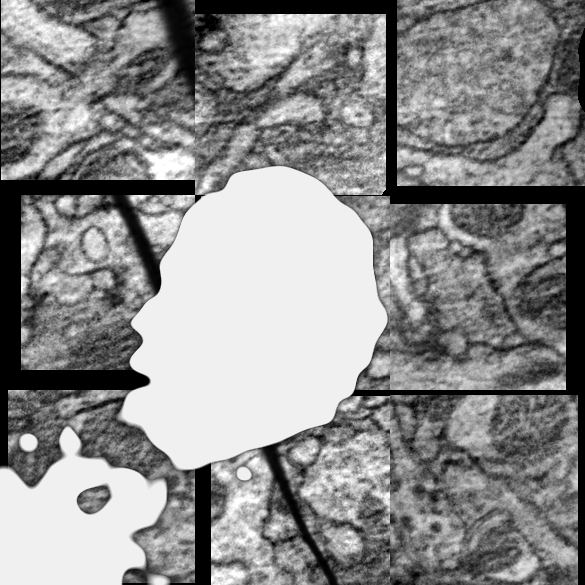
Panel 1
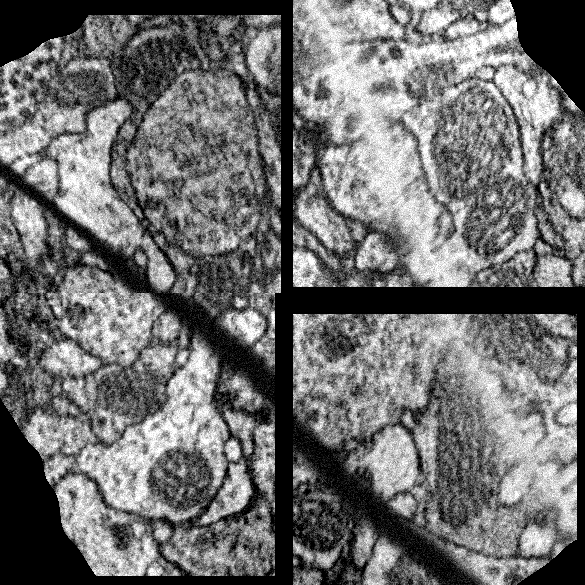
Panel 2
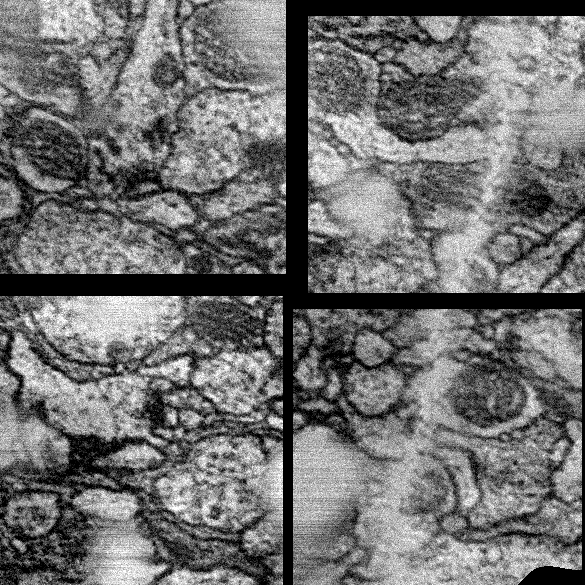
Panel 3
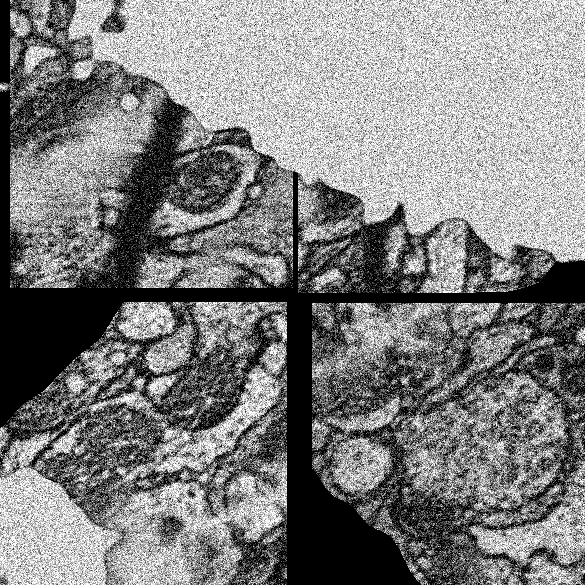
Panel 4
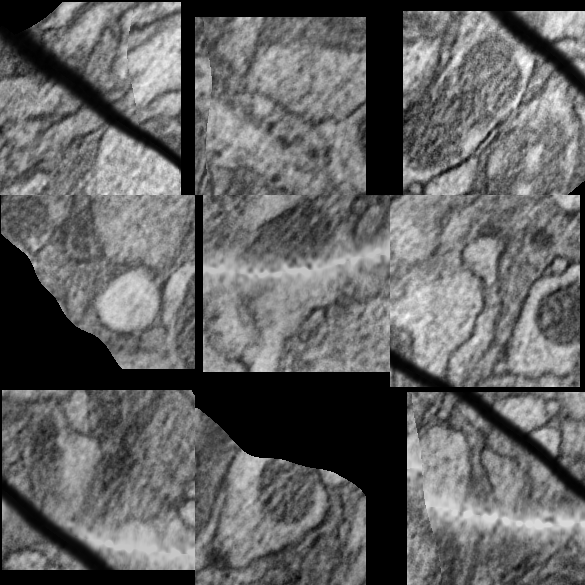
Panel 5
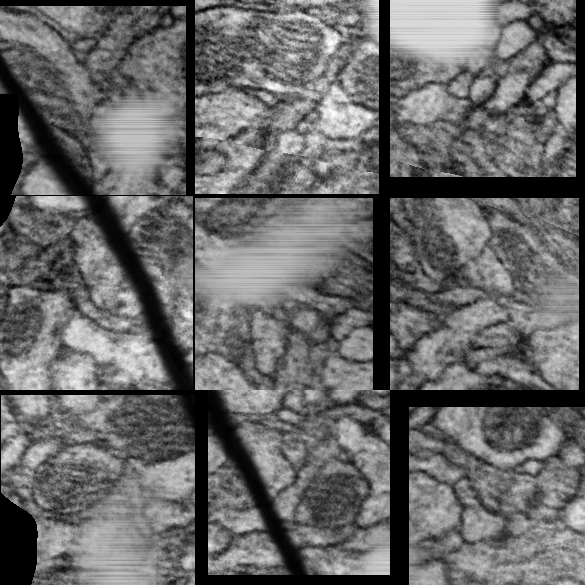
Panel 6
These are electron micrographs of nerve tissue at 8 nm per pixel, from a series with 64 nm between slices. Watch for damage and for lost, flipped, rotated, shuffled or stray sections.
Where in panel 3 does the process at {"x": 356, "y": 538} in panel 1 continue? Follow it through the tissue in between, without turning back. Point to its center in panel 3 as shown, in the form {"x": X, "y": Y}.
{"x": 262, "y": 539}

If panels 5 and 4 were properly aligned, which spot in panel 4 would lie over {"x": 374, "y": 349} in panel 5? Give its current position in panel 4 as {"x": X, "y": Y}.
{"x": 513, "y": 429}

